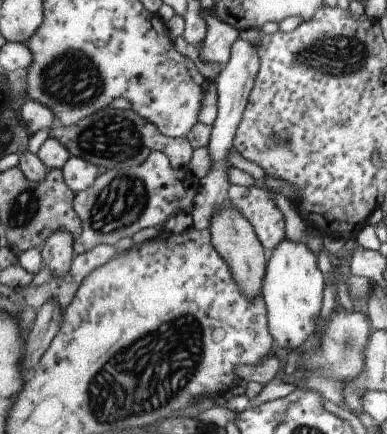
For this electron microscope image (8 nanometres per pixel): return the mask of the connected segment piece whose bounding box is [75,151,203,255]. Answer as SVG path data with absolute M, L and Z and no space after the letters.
M152 152L148 160L129 169L109 169L99 176L96 184L77 193L75 208L83 220L83 235L76 239L78 255L100 245L117 246L120 240L132 238L144 228L158 228L180 212L192 213L203 189L202 179L190 168L174 168L166 152Z

